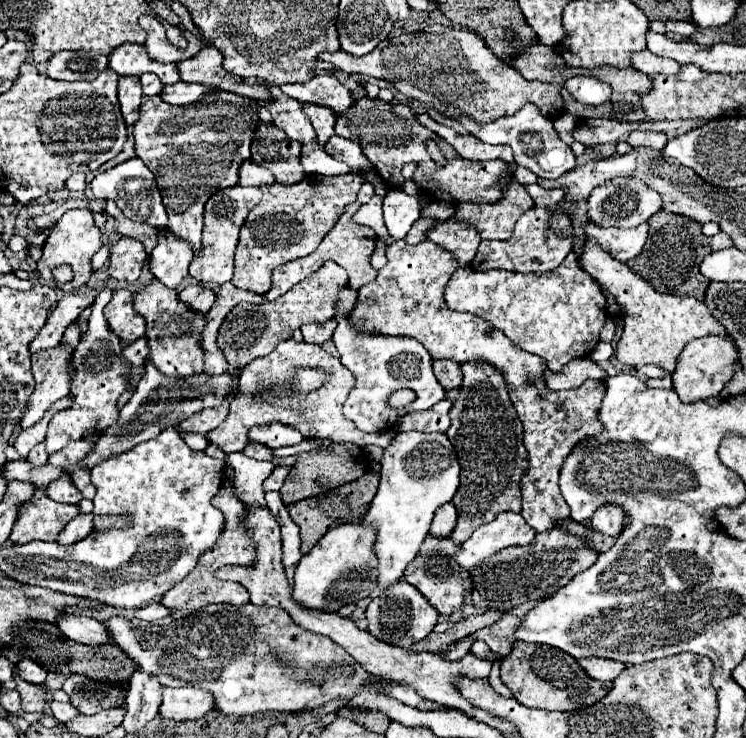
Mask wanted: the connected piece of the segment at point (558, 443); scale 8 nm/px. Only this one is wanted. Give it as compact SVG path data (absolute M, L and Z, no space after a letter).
M374 195L366 205L360 205L352 217L352 221L368 225L376 231L378 239L386 243L388 257L388 263L378 271L378 277L358 289L358 301L350 313L352 327L368 335L414 337L428 349L432 359L452 359L456 363L486 361L500 369L506 379L510 401L524 423L524 443L530 457L530 467L520 481L520 513L536 533L556 527L562 519L570 517L570 509L558 489L558 475L566 457L572 453L576 443L596 437L606 429L598 419L600 403L606 393L604 381L588 379L578 389L552 391L544 381L546 361L542 357L512 345L510 339L488 321L472 313L456 313L448 309L444 301L444 287L460 265L450 251L434 241L426 239L418 245L408 245L404 239L392 241L388 229L384 227L382 201L382 195Z

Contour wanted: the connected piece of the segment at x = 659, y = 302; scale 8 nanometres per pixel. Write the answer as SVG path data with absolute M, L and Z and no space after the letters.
M584 243L580 267L590 273L600 287L604 287L610 295L614 295L616 303L620 305L620 313L624 329L618 341L616 359L622 363L626 361L630 367L642 365L658 365L666 371L674 371L676 357L692 339L704 335L728 335L726 329L710 315L708 307L694 299L694 297L676 297L666 293L656 293L652 285L634 273L626 263L612 259L608 253L600 251L600 247L592 243Z

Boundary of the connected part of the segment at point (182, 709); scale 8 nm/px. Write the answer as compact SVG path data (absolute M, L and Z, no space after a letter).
M162 687L160 717L164 719L172 719L172 721L200 719L212 707L214 703L208 691L200 691L194 687L180 687L180 689Z

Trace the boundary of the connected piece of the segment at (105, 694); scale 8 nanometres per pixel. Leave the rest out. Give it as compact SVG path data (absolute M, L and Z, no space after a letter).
M68 675L62 687L70 695L70 703L82 715L94 715L104 709L124 707L126 699L126 683L110 683L110 681L94 681L86 675Z

